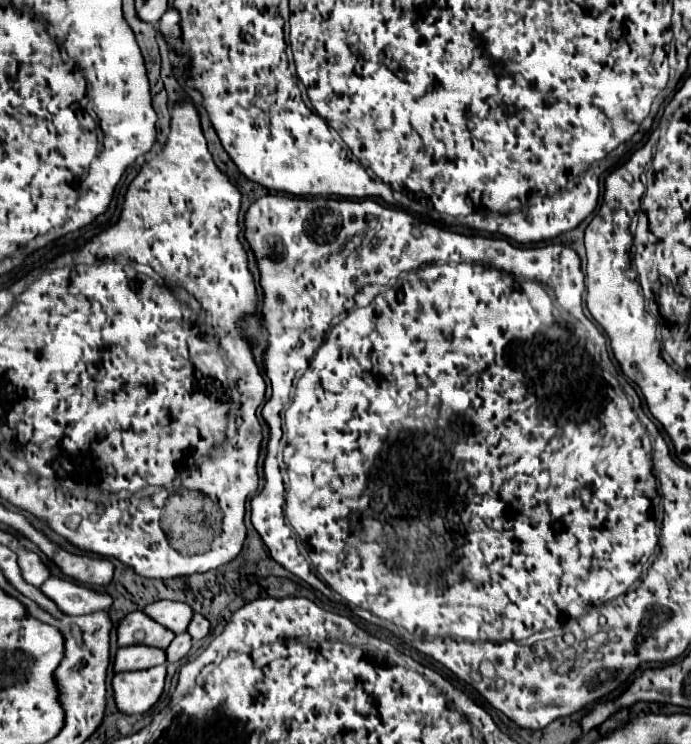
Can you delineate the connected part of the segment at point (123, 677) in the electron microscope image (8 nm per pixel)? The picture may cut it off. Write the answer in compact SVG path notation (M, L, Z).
M157 665L145 671L115 673L113 691L117 707L129 715L149 711L163 693L165 675L167 675L165 665Z

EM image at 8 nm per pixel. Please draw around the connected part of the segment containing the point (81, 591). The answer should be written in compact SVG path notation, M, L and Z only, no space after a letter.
M49 577L41 585L41 591L49 599L53 599L59 605L59 609L67 615L85 615L85 613L105 611L105 609L111 609L113 605L113 599L109 593L79 585L67 577Z

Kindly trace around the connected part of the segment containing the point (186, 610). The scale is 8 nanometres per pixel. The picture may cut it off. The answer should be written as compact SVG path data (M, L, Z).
M155 601L151 605L147 605L143 609L145 613L149 613L151 619L155 619L157 623L173 629L175 633L185 633L195 611L191 605L181 603L181 601Z

